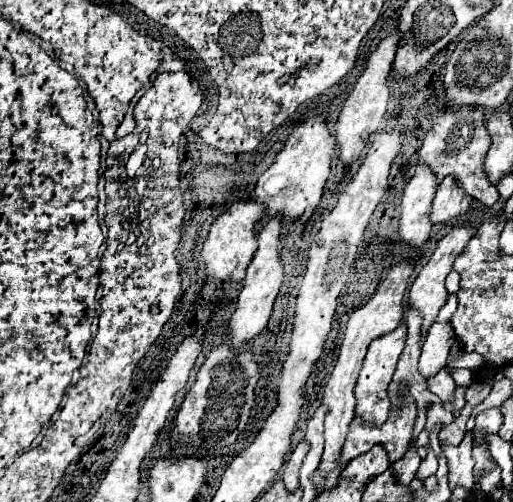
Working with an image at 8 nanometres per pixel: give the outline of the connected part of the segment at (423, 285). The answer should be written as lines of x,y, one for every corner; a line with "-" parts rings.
464,224
464,226
452,228
452,230
438,242
438,246
436,246
434,254
430,256
428,264
420,270
418,278
414,280
414,284
412,284
412,288
410,288
410,306
416,308
416,310
420,310
420,314
424,316
424,326
422,326
422,330
428,330
428,328
432,326
432,322
434,322
438,310
446,304
446,296
448,296
448,294
446,294
446,288
444,288
444,280
446,280
446,276
452,272
452,262
456,260
456,256
460,254
460,250
464,250
464,246
470,242
470,238
472,238
474,234
476,234
476,226
472,226
472,224

